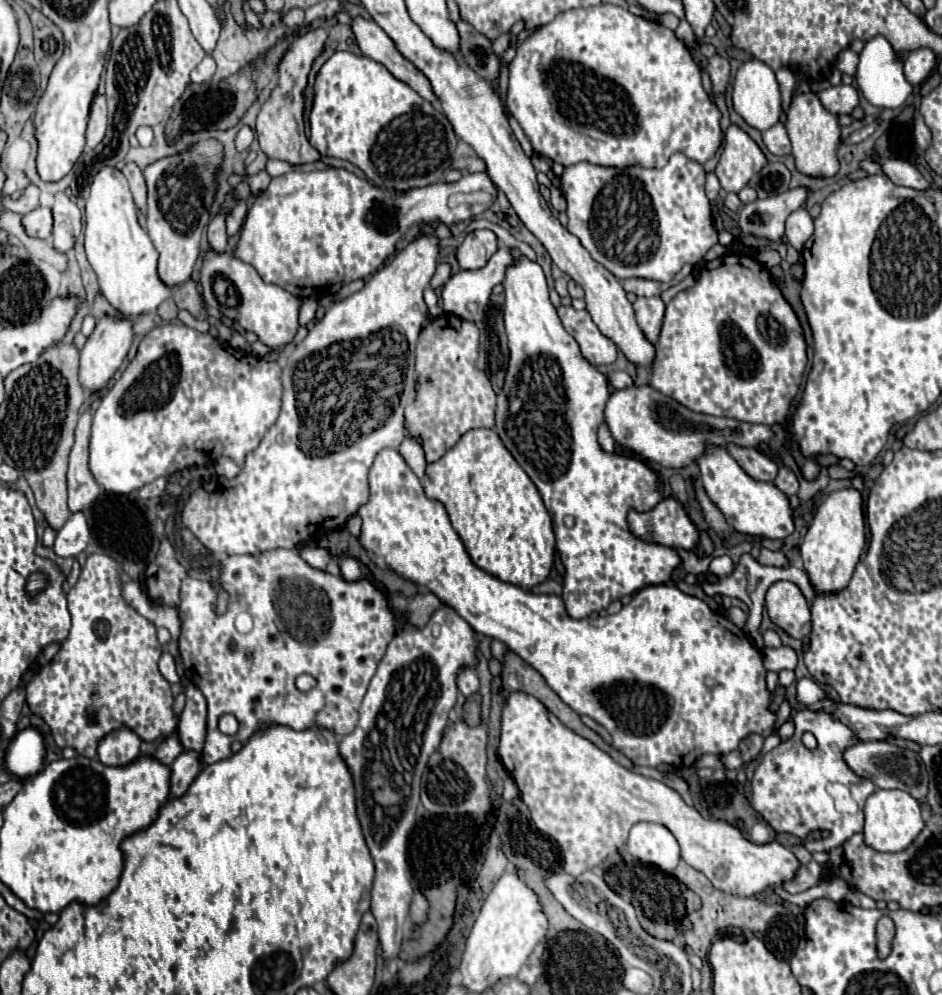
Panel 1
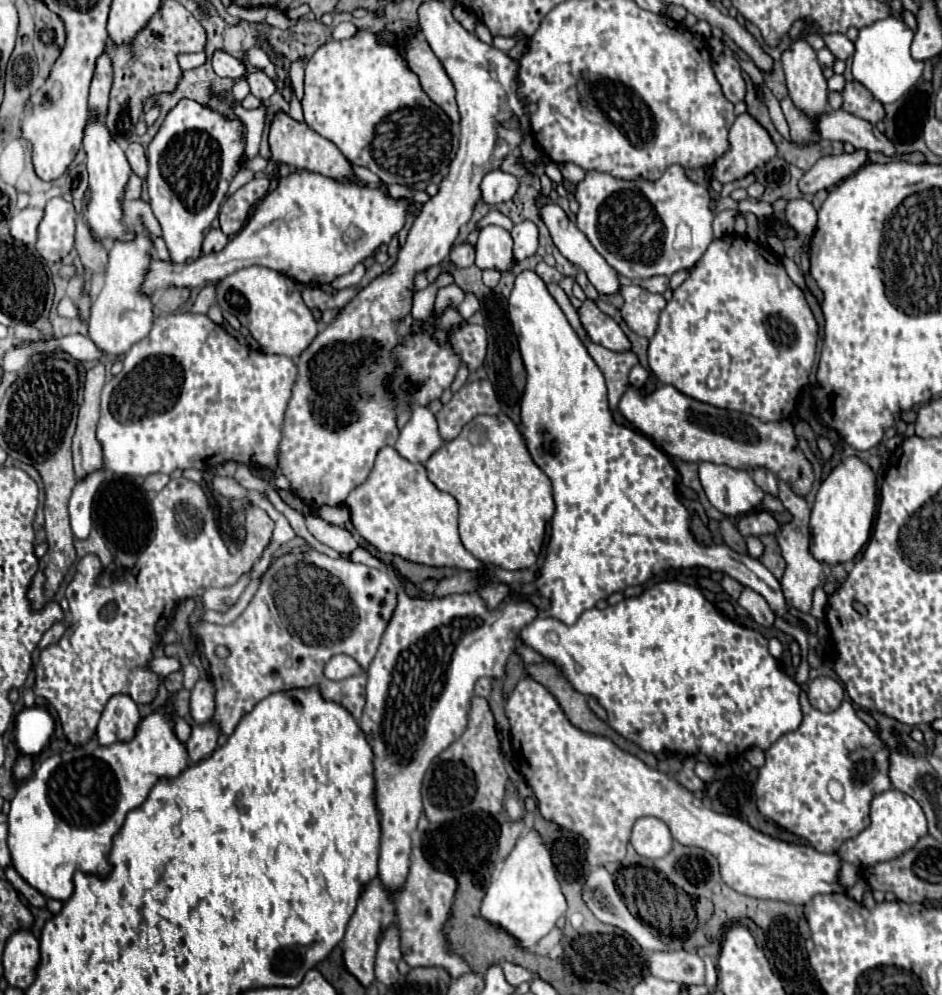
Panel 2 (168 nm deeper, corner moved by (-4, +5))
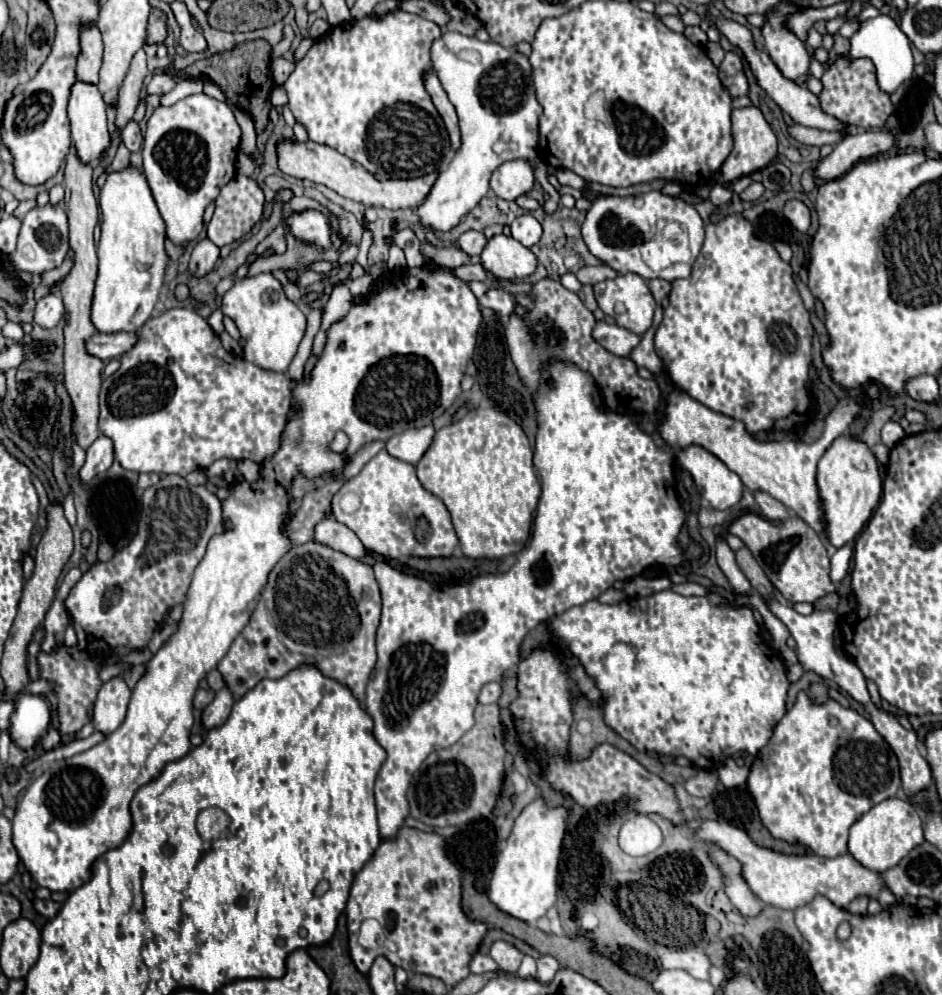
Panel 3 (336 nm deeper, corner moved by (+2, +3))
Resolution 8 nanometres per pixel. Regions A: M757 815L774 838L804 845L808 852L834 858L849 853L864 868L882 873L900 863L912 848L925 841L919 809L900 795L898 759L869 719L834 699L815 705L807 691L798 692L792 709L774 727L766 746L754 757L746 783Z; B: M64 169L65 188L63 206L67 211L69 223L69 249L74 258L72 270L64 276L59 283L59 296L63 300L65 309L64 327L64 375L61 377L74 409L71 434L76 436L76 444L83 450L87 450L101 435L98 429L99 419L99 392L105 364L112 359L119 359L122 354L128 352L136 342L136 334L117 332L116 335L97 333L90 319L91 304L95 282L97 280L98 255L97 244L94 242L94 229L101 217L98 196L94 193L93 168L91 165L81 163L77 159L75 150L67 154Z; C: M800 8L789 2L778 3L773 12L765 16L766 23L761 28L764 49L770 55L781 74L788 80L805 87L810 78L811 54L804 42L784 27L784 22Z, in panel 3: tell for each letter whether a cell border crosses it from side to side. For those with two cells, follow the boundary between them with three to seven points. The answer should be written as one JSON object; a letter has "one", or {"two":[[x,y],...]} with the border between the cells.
{"A":{"two":[[900,795],[893,795],[879,801],[849,829],[846,845],[847,852]]},"B":{"two":[[96,333],[90,335],[84,341],[84,349],[90,355],[101,359],[105,363]]},"C":"one"}

